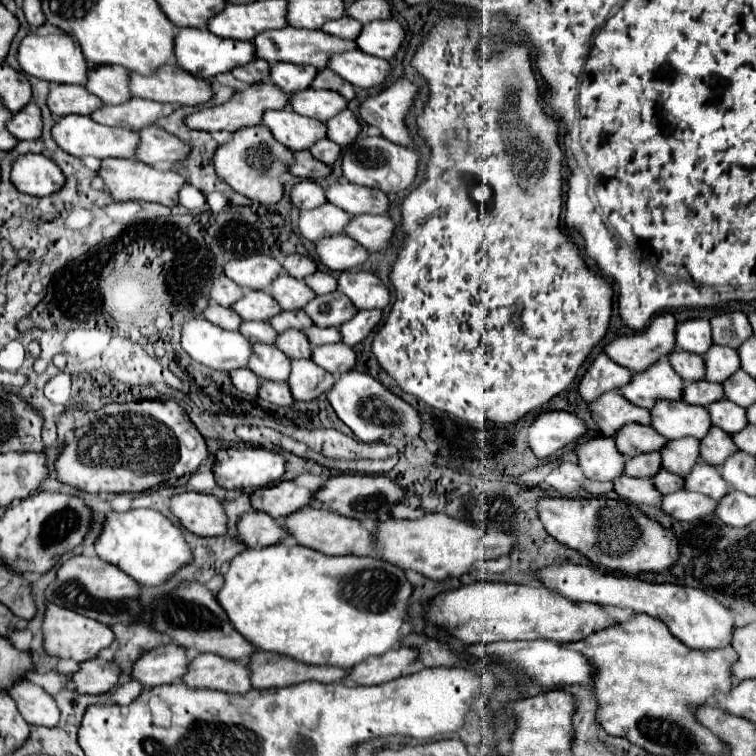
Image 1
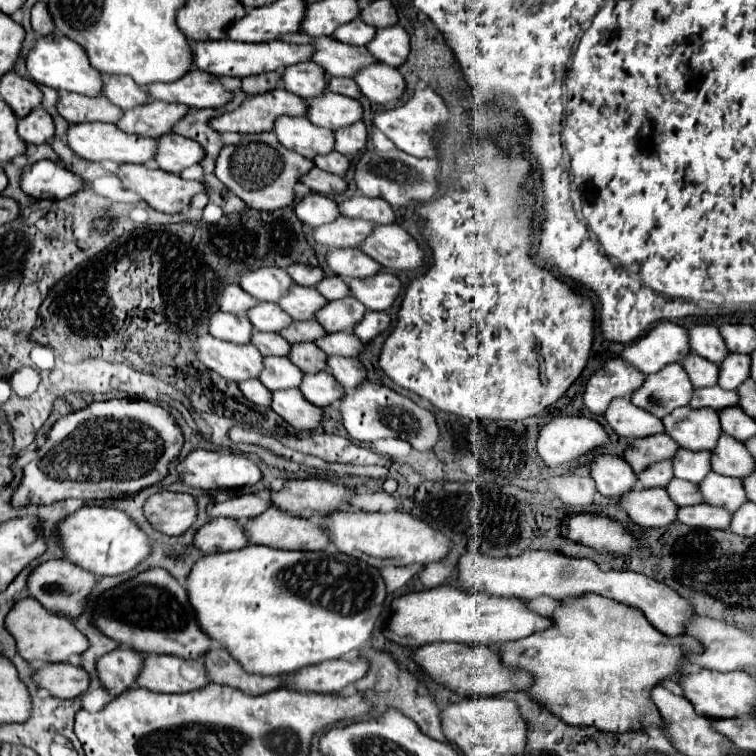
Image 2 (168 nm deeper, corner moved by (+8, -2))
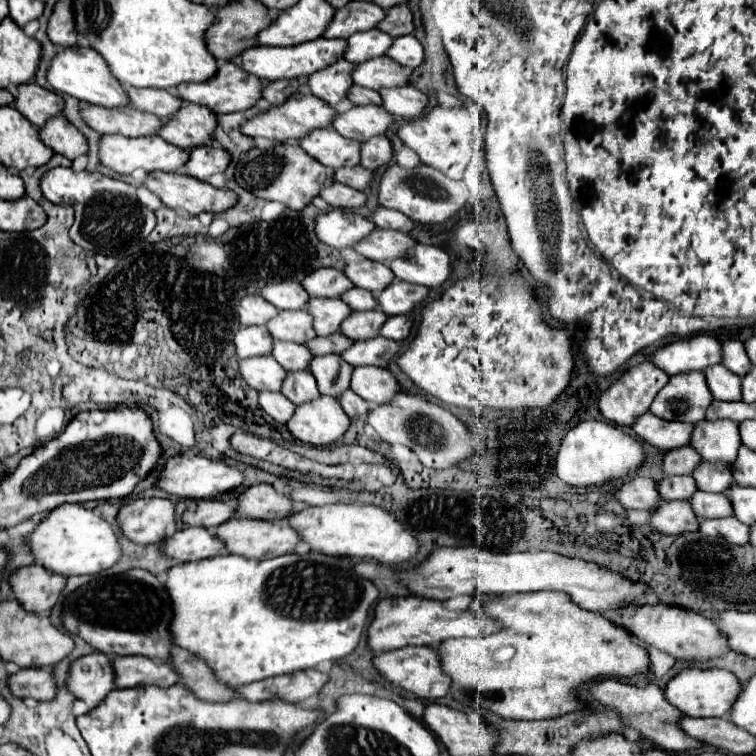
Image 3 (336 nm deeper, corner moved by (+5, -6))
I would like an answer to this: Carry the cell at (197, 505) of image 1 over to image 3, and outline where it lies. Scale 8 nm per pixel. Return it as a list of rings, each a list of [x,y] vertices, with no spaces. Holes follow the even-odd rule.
[[[138,498],[118,512],[118,522],[126,538],[136,544],[154,544],[168,538],[168,528],[176,526],[176,502],[166,498]]]

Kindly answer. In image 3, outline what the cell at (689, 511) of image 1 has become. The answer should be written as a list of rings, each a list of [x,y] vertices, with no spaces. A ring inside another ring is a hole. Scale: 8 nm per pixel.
[[[734,516],[728,518],[704,518],[698,528],[704,536],[724,538],[730,544],[748,544],[748,526],[738,522]]]

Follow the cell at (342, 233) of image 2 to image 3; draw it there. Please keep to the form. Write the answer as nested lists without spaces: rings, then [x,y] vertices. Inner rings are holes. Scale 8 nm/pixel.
[[[376,228],[366,238],[356,242],[354,250],[360,256],[366,256],[370,260],[388,264],[396,256],[404,256],[412,244],[414,244],[414,240],[408,234],[404,234],[404,232]]]

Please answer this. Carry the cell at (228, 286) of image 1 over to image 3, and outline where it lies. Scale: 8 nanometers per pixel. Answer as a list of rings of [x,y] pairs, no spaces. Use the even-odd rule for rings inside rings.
[[[258,294],[244,296],[238,306],[238,316],[240,316],[242,326],[252,326],[252,324],[262,326],[264,322],[268,322],[268,318],[276,316],[276,312],[278,310],[270,302],[264,302],[264,298],[260,298]]]

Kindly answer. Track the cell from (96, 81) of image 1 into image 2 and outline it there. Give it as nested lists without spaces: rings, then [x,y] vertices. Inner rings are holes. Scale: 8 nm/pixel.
[[[107,76],[103,86],[103,96],[107,96],[115,106],[123,110],[131,110],[133,106],[141,106],[149,100],[145,88],[135,84],[129,76]]]

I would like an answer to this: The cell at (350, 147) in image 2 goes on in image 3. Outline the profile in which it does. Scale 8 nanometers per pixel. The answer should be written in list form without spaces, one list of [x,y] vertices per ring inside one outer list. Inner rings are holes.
[[[374,136],[360,146],[360,166],[368,170],[376,170],[386,166],[392,158],[392,146],[386,136]]]

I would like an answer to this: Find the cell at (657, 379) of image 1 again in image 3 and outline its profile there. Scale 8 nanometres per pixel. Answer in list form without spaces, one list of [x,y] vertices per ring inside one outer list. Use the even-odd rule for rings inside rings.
[[[682,372],[670,376],[668,384],[650,404],[650,412],[662,420],[698,422],[704,420],[704,410],[712,402],[712,394],[702,372]]]

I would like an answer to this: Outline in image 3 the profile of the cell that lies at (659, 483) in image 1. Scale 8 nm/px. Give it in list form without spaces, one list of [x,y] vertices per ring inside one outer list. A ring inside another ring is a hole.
[[[694,492],[690,496],[690,506],[698,518],[724,518],[732,516],[732,506],[724,494],[710,492]]]

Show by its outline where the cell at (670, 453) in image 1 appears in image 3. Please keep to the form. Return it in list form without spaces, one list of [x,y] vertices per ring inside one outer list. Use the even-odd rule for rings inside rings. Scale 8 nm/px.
[[[702,460],[694,470],[696,486],[704,492],[724,492],[732,484],[730,466],[724,462],[706,462]]]

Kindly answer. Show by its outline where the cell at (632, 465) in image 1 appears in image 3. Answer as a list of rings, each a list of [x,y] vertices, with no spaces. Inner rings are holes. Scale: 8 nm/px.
[[[666,476],[656,488],[662,500],[688,500],[690,494],[698,490],[692,476]]]

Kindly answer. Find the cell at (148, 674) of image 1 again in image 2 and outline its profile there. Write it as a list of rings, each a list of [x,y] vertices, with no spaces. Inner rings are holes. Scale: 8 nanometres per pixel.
[[[119,646],[107,654],[103,654],[97,662],[97,678],[101,686],[111,694],[117,696],[123,690],[135,686],[135,678],[143,666],[143,654],[135,652],[129,646]]]

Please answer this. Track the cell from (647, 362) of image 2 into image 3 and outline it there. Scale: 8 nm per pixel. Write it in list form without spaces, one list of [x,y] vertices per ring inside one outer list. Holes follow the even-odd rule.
[[[708,334],[690,336],[660,346],[650,356],[650,362],[670,376],[690,370],[704,370],[706,366],[720,364],[720,344],[718,338]]]

